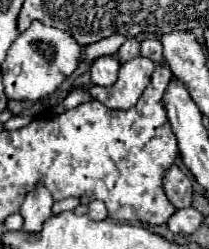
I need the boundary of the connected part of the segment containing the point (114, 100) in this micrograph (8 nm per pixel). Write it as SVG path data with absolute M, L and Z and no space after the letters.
M142 55L120 65L118 81L110 87L98 87L94 83L82 85L78 89L88 91L94 99L104 103L110 109L130 109L140 99L142 91L150 83L154 71L154 63Z

